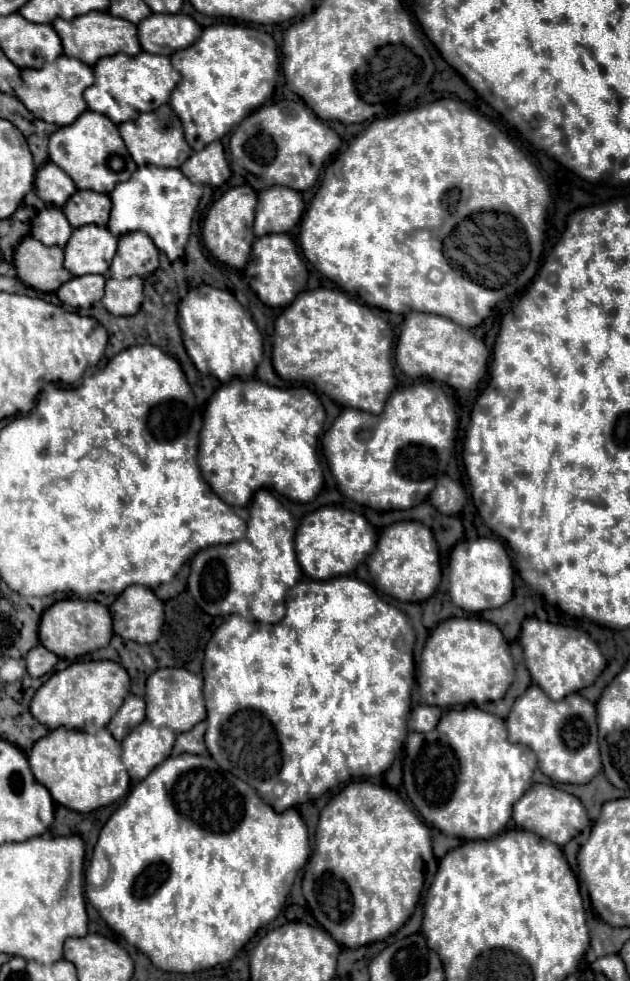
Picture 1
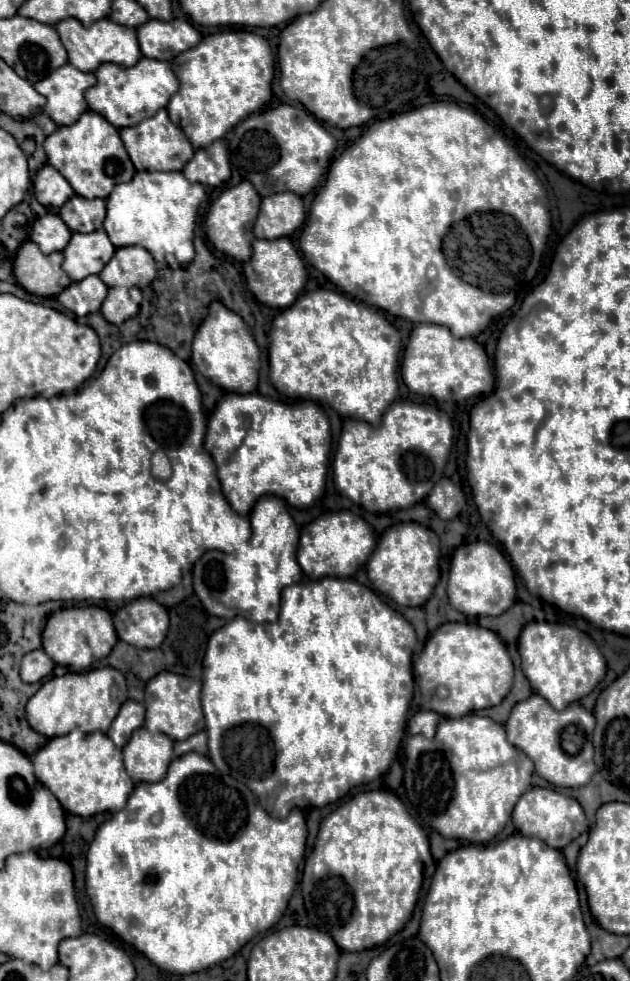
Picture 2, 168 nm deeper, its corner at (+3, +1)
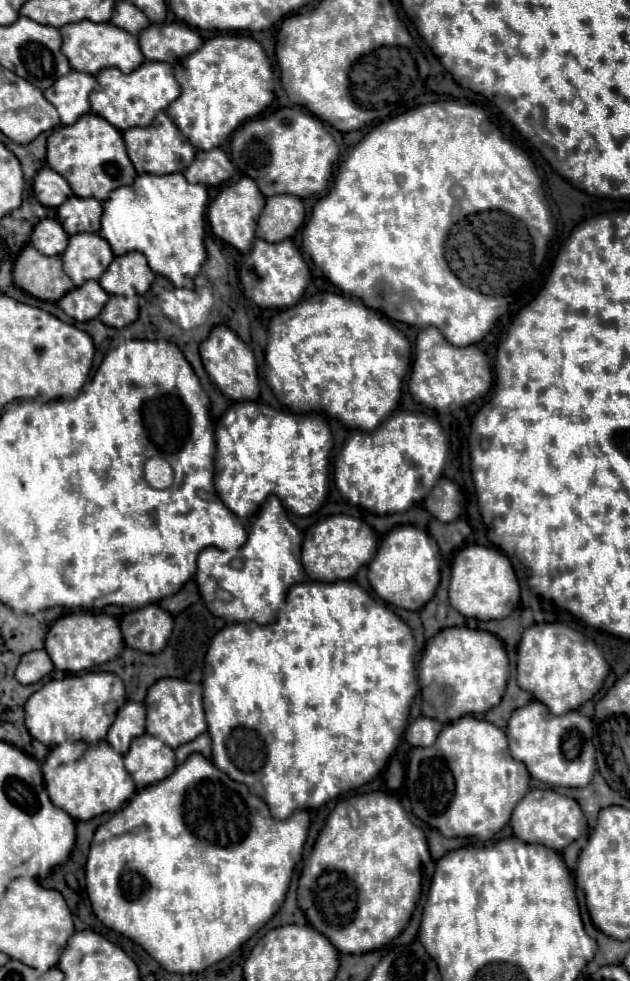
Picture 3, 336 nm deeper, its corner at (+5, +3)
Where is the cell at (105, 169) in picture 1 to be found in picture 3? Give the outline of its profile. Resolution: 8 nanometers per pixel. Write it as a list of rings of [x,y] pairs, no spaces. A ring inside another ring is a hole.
[[[94,113],[82,115],[74,125],[52,131],[48,139],[46,163],[70,183],[78,197],[94,197],[98,201],[106,201],[110,191],[130,185],[136,177],[134,165],[130,163],[124,147],[122,133]]]

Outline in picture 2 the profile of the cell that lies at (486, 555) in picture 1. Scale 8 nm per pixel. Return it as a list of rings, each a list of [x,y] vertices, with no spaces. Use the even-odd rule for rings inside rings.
[[[476,541],[470,545],[464,543],[454,549],[448,579],[448,599],[456,611],[468,617],[500,615],[514,603],[514,597],[516,597],[514,571],[498,547],[486,541]]]

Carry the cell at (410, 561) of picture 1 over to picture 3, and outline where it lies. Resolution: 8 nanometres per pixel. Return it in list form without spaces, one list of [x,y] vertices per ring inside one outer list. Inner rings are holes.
[[[400,525],[394,527],[380,543],[380,549],[374,561],[368,567],[368,581],[372,589],[382,597],[386,603],[408,609],[420,611],[434,595],[440,583],[440,549],[432,535],[424,529],[414,525]]]

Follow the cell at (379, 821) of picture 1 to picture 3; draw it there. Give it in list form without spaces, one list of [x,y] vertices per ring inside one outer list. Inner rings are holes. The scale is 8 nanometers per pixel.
[[[384,791],[352,795],[336,805],[320,831],[310,857],[298,881],[298,905],[308,923],[326,935],[340,953],[368,953],[384,947],[396,939],[408,925],[420,889],[422,889],[422,863],[414,841],[416,825],[408,819],[402,803]]]

